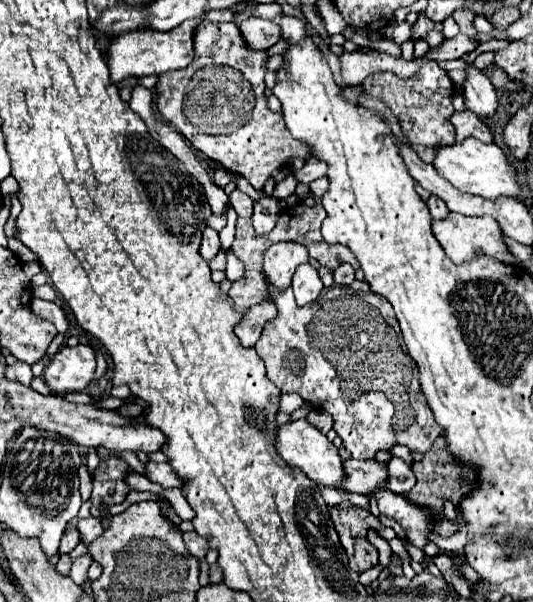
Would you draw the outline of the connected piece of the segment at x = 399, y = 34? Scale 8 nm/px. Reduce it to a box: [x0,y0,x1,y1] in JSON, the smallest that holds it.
[393,21,413,45]

